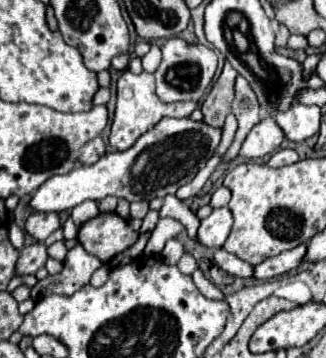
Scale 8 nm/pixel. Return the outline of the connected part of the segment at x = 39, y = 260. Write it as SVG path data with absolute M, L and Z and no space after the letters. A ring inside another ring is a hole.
M36 242L32 246L24 246L20 250L20 258L16 264L16 274L36 274L38 268L46 264L46 244Z

